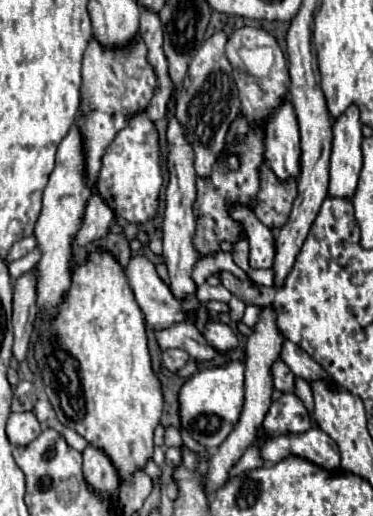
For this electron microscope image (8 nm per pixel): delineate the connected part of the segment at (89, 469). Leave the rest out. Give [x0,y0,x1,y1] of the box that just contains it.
[82,445,120,497]

